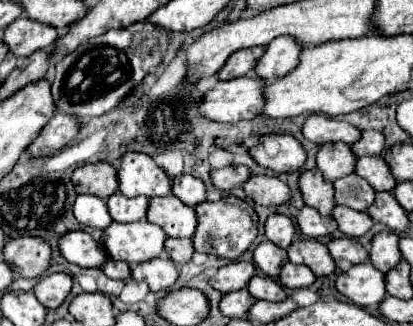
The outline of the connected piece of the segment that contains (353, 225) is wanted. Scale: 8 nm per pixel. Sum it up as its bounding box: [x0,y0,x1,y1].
[333,205,373,237]

